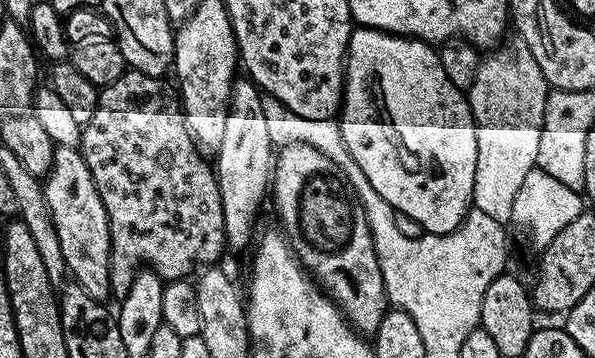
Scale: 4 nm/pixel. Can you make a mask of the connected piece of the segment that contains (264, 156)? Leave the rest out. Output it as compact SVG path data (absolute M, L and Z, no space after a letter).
M237 77L232 84L232 95L228 101L226 125L222 135L222 148L214 155L216 183L222 196L224 232L229 247L244 250L253 241L252 229L256 226L256 213L260 201L265 201L270 190L270 179L274 173L274 147L266 116L262 113L262 91L251 78Z

